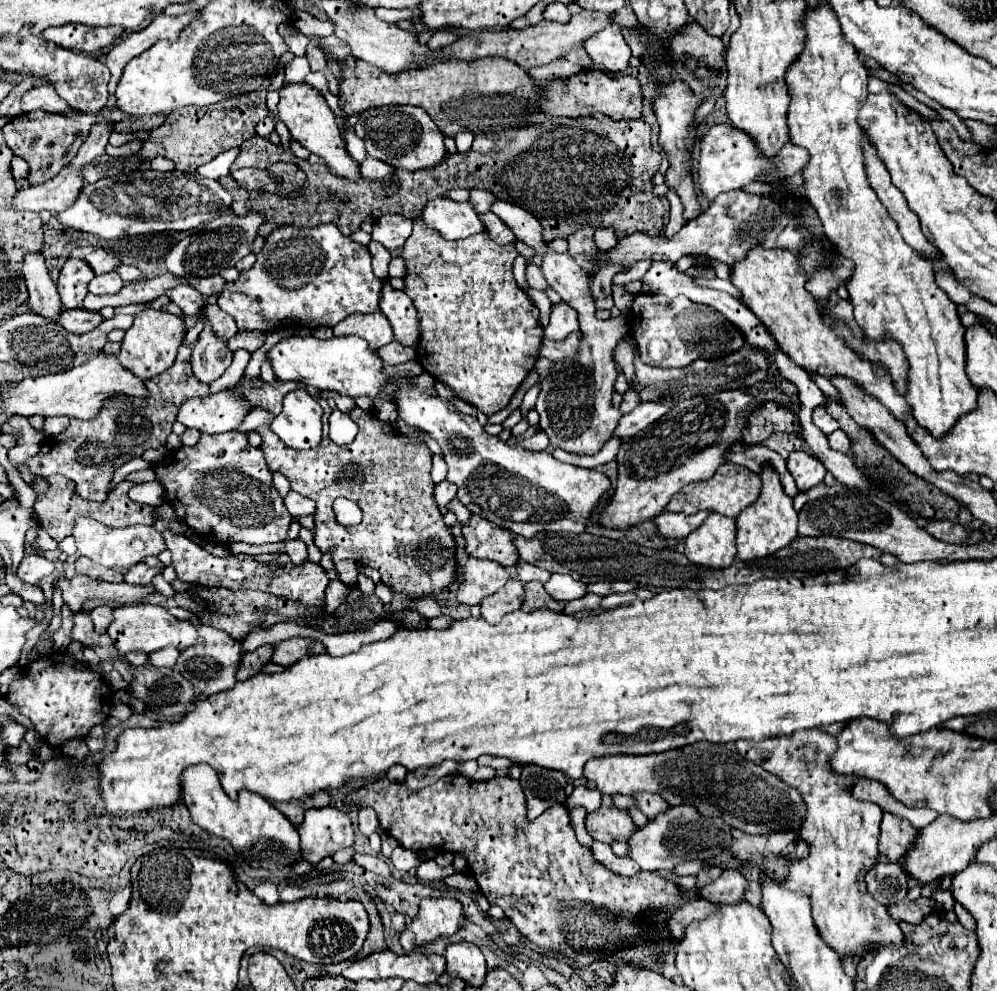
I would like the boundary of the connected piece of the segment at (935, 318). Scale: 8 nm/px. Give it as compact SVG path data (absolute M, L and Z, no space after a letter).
M820 1L816 7L808 7L804 11L802 27L806 29L804 49L790 65L790 69L786 69L786 83L792 97L788 109L790 139L794 145L800 145L810 153L810 163L802 171L804 197L818 211L818 217L824 225L824 235L828 237L832 247L836 247L842 257L852 259L854 263L854 273L846 281L846 289L854 305L856 323L862 327L866 339L870 341L892 339L902 345L908 361L908 387L904 399L912 407L914 419L932 435L940 437L956 423L960 415L976 409L978 389L970 383L964 371L966 329L960 323L956 305L950 301L950 297L946 297L946 293L942 293L942 289L934 281L934 271L930 269L932 265L904 243L896 223L888 217L886 209L868 185L858 125L858 109L868 97L868 71L858 59L858 51L842 37L838 19L834 17L834 11L830 9L830 5L826 5L826 1Z

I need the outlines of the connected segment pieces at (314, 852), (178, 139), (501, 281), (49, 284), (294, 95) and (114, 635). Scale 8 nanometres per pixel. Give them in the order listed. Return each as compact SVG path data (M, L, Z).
M334 807L308 809L298 833L304 859L310 863L318 863L324 857L332 857L336 851L354 845L354 827L350 817Z
M266 89L232 97L208 107L182 107L170 113L162 127L152 129L152 135L148 141L144 141L140 155L146 163L156 155L164 155L174 161L176 171L194 173L200 165L212 161L218 153L238 147L250 139L250 133L256 133L256 123L266 117L266 111Z
M422 217L414 219L414 233L402 247L402 259L406 261L404 293L414 301L420 323L420 365L436 381L448 385L458 399L474 405L488 417L510 403L526 373L534 367L544 335L538 323L536 305L514 279L512 263L516 257L518 251L514 243L498 245L488 233L478 233L460 241L446 241L436 229L426 227Z
M26 255L24 279L28 279L26 287L30 295L28 297L30 309L42 317L50 317L52 321L56 321L58 313L62 313L62 305L60 305L56 285L48 275L42 255Z
M290 83L284 85L280 89L280 103L278 103L278 115L280 119L286 123L290 135L294 141L298 141L300 145L304 145L310 153L316 153L324 165L328 165L328 169L334 175L346 177L350 181L358 181L358 177L362 177L358 173L358 163L350 157L350 153L346 151L346 139L340 133L338 121L334 117L334 113L330 111L330 107L326 105L324 97L312 89L306 83Z
M132 605L132 607L122 607L114 611L114 621L108 627L108 635L114 643L114 647L126 655L130 651L144 651L152 653L158 651L166 645L174 645L178 651L188 649L198 641L198 625L194 625L190 619L176 619L172 617L166 609L158 605Z

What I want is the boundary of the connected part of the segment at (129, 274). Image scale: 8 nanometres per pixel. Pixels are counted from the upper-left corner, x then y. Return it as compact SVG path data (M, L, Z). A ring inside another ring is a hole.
M120 265L118 273L124 279L124 283L132 283L132 281L140 281L142 279L142 271L138 267L132 267L132 265Z

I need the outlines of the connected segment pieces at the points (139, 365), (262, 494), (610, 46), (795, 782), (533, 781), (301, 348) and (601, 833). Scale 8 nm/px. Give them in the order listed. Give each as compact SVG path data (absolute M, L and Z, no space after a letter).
M148 307L134 317L132 327L124 335L118 359L122 361L122 365L126 369L130 369L134 375L138 375L142 379L156 377L174 363L176 351L182 345L182 337L186 335L186 329L188 327L186 327L184 317L172 315L166 311L156 311L156 309Z
M202 433L196 445L170 451L154 471L178 519L186 521L204 539L216 543L244 541L254 545L286 539L292 517L286 513L280 493L272 485L272 473L262 451L248 443L248 433Z
M614 23L586 39L584 49L596 65L602 65L612 73L628 69L628 61L632 57L630 47L620 33L620 27Z
M820 729L801 730L790 737L772 737L766 741L738 741L738 753L778 775L786 785L796 787L806 801L806 821L798 837L808 841L810 855L804 861L792 861L788 877L780 881L784 889L804 891L812 901L812 919L840 959L860 959L872 947L902 945L904 933L900 921L892 919L888 909L876 903L866 891L864 875L878 859L878 835L882 807L870 801L858 801L852 795L856 777L844 777L830 769L828 757L836 749L836 739Z
M526 765L522 767L520 783L528 803L528 819L536 819L550 805L560 803L564 799L562 789L564 789L566 777L558 771L544 769L538 765Z
M314 335L306 337L288 337L278 341L278 345L266 351L266 361L270 363L276 379L280 381L300 381L308 387L316 389L330 389L340 391L340 395L348 397L374 397L378 389L388 383L392 377L382 375L382 359L376 351L370 351L366 341L360 337L332 337L332 339L318 339Z
M600 807L596 813L588 813L586 825L590 835L596 841L612 843L612 841L626 841L634 835L634 829L638 829L630 817L628 811L620 811L616 807L606 809Z

